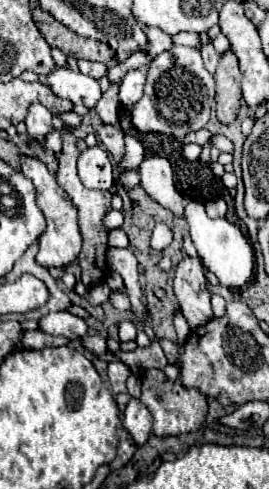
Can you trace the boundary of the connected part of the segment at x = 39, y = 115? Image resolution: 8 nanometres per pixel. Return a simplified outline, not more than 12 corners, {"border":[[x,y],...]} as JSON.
{"border":[[32,104],[26,116],[28,142],[46,142],[52,114]]}

